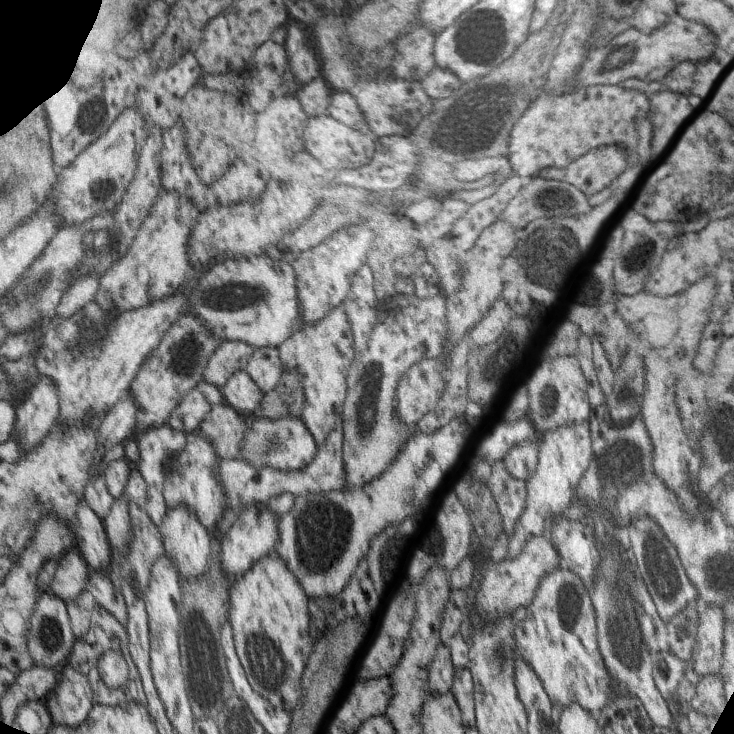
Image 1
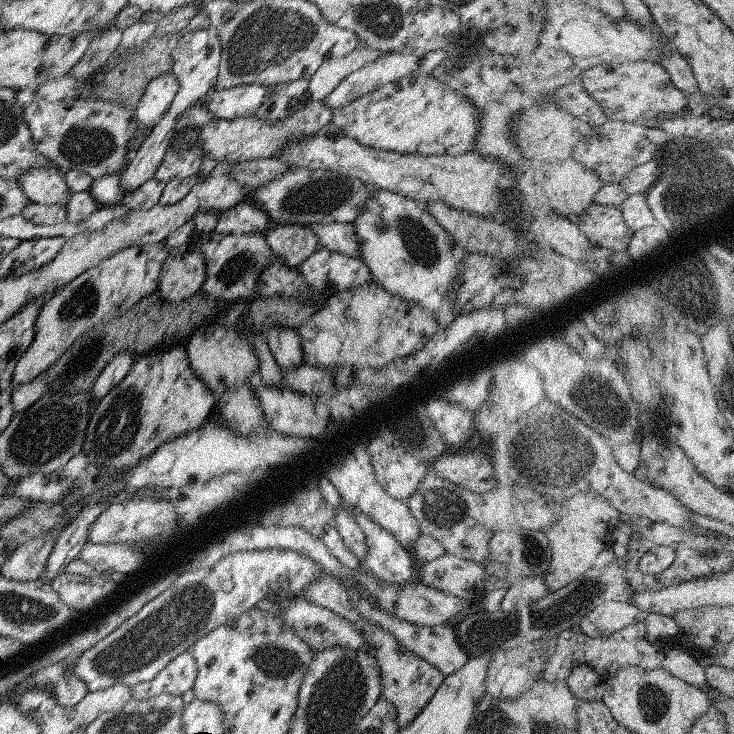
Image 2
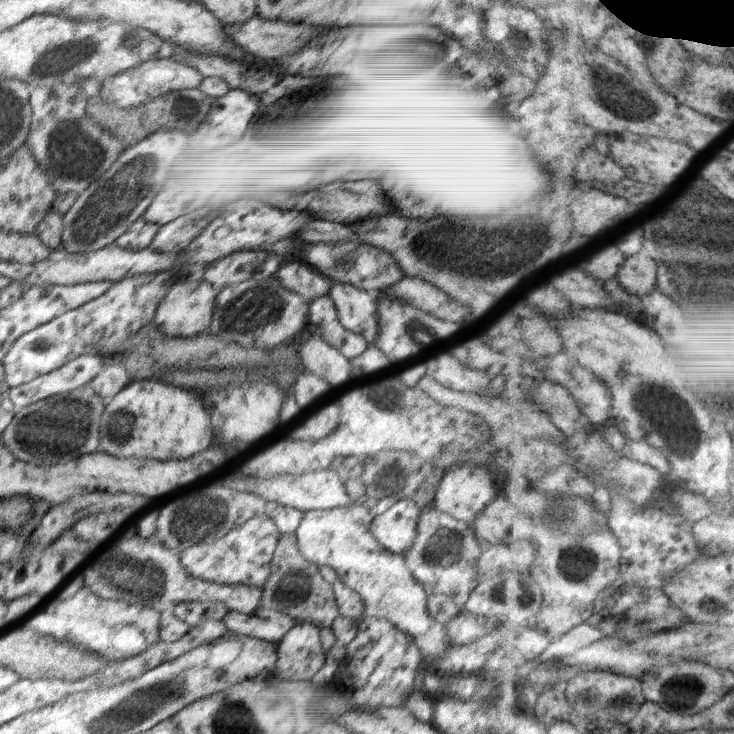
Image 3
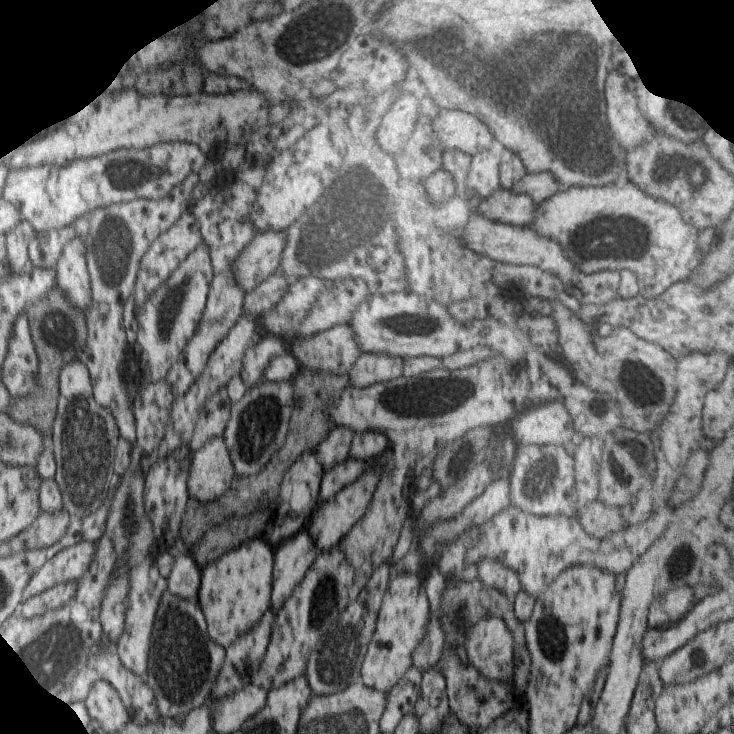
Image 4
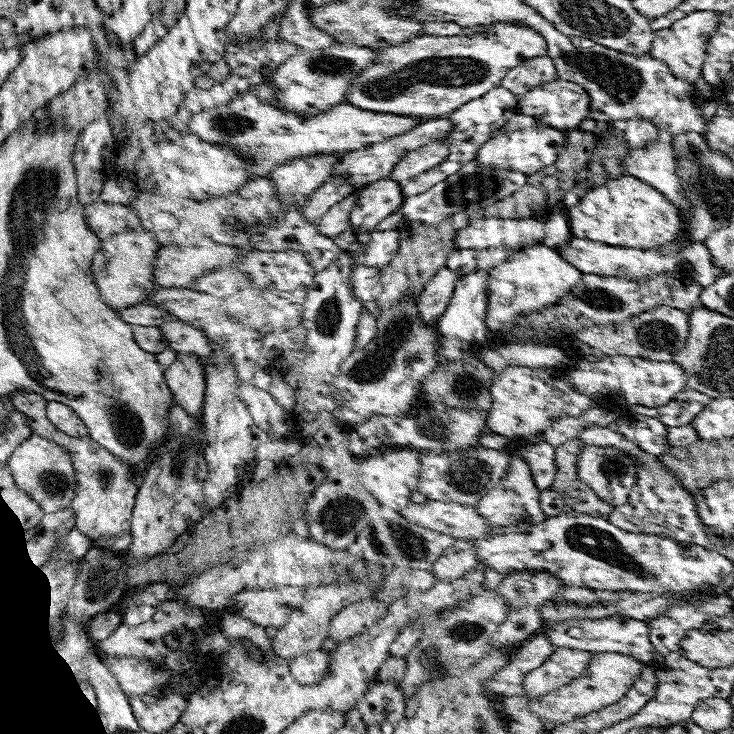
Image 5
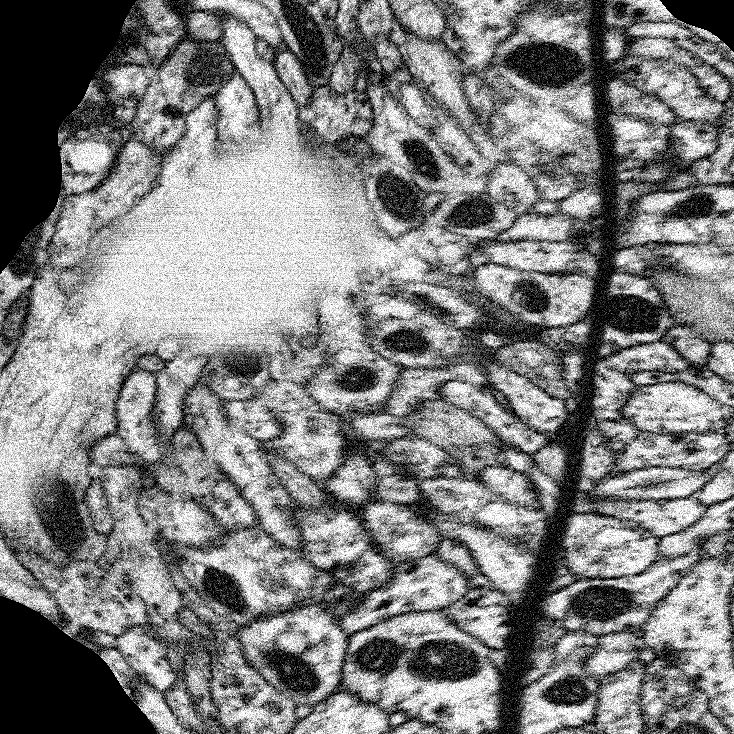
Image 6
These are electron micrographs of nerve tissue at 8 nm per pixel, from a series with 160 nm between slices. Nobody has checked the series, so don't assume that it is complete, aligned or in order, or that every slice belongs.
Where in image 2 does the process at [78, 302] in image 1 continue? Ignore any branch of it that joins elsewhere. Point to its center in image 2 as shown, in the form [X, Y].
[328, 76]

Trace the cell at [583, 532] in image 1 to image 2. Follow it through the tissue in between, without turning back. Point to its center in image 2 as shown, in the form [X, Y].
[342, 683]

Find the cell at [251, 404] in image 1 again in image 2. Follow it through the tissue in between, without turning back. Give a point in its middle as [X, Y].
[290, 243]

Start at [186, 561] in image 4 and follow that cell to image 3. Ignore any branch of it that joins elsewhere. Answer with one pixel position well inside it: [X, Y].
[113, 377]

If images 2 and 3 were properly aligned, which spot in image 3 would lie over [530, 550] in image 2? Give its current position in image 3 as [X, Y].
[525, 601]

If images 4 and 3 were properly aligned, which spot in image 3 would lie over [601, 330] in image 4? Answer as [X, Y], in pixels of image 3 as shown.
[595, 485]

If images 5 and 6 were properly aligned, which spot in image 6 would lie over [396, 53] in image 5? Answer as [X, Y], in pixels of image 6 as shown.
[364, 697]

